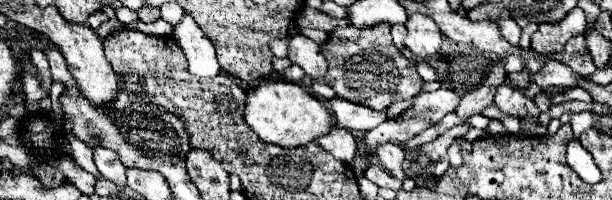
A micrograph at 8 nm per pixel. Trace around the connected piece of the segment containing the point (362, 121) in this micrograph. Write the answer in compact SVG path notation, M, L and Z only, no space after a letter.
M339 96L329 100L329 108L331 108L337 124L355 134L365 134L367 130L371 130L387 120L385 112L375 112L371 108L363 108L361 104L351 104Z

